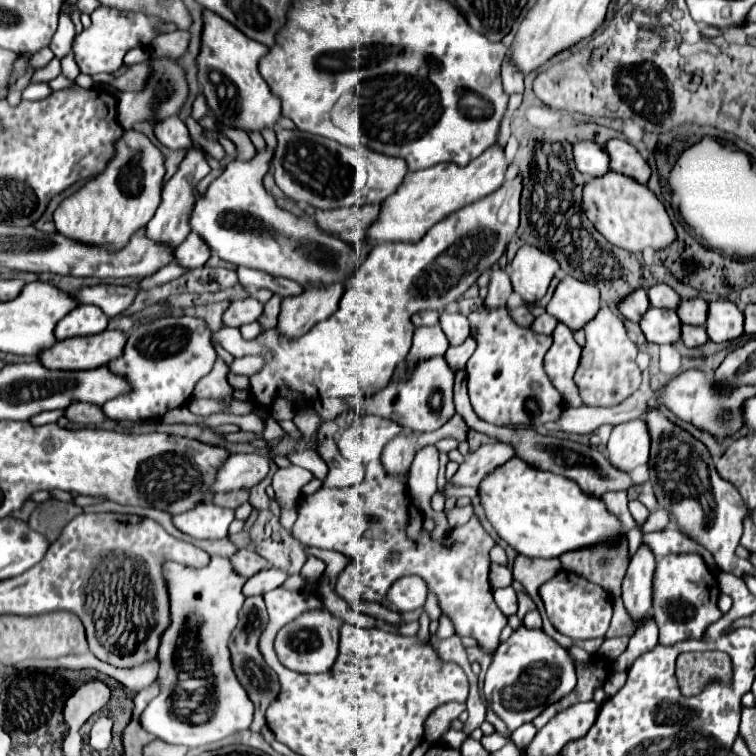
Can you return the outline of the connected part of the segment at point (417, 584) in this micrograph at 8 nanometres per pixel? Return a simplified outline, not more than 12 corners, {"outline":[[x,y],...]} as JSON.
{"outline":[[403,576],[393,582],[383,606],[403,614],[421,608],[427,584]]}

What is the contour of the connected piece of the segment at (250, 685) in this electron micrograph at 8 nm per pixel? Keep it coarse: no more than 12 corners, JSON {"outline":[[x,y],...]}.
{"outline":[[247,598],[229,642],[233,670],[255,704],[251,730],[271,744],[265,710],[279,694],[277,674],[257,642],[265,600]]}

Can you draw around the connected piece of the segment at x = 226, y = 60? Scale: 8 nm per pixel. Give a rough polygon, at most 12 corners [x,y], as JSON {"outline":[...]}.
{"outline":[[203,10],[197,80],[213,116],[275,128],[267,46]]}

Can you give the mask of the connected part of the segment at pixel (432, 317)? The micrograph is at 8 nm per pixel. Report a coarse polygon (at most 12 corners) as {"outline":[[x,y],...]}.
{"outline":[[417,312],[411,318],[413,326],[435,326],[439,312]]}

